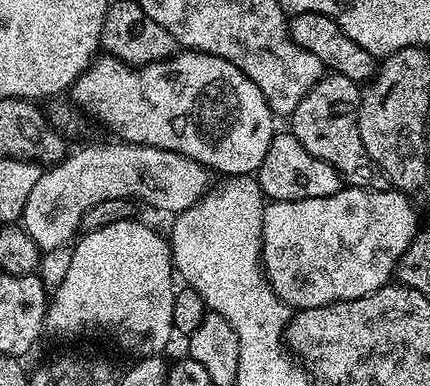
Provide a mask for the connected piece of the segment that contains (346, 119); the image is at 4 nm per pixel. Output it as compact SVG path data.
M328 75L307 99L293 111L289 118L291 134L309 151L317 155L335 172L336 182L348 185L382 185L388 180L387 172L380 167L377 159L365 147L355 122L355 95L357 85L350 76Z

